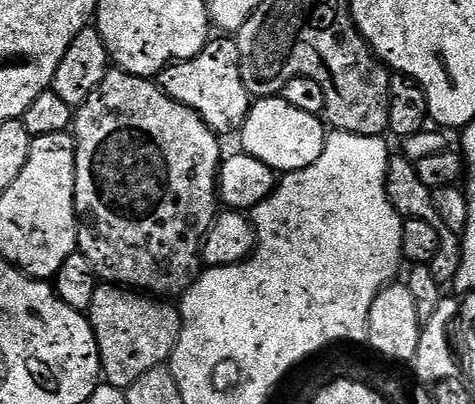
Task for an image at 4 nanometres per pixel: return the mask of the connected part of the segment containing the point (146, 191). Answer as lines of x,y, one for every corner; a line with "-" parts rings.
109,69
105,73
105,77
101,81
101,85
97,85
97,89
93,89
93,93
89,93
89,97
82,103
73,115
73,134
75,137
75,217
77,220
77,249
85,257
89,257
93,269
99,275
100,280
116,284
120,287
128,289
138,289
143,293
150,293
155,297
171,297
167,295
182,296
183,292
191,288
196,279
201,274
201,256
203,253
203,239
207,236
207,230
211,227
211,222
217,214
217,200
219,197
219,165
225,158
225,151
219,148
221,143
220,136
209,129
209,125
205,125
205,121
201,121
201,117
197,113
193,113
193,109
189,109
185,105
181,105
177,101
173,101
173,97
169,97
159,87
158,82
152,81
150,78
142,75
130,75
128,71
118,69

